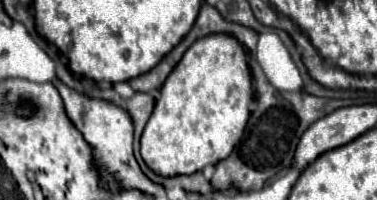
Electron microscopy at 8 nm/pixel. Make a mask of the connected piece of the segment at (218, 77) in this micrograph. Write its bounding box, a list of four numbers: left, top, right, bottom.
[141,34,253,176]

